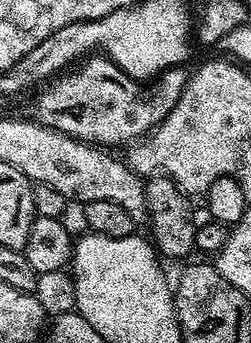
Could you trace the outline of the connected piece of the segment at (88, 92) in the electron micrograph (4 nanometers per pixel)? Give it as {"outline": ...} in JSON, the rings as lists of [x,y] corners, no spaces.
{"outline":[[[110,57],[101,58],[103,59],[84,58],[74,69],[56,78],[48,91],[40,90],[33,112],[34,118],[46,127],[80,139],[82,143],[117,149],[115,147],[122,143],[134,144],[154,131],[155,126],[173,109],[173,105],[181,101],[191,79],[191,71],[180,65],[170,67],[168,71],[160,71],[144,86],[140,80],[125,74]]]}

